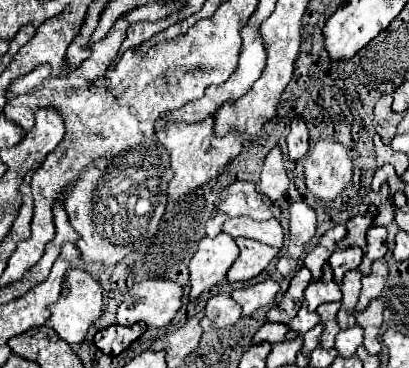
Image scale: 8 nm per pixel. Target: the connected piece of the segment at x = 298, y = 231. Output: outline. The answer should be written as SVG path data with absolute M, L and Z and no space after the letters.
M294 201L290 205L290 245L276 265L280 275L288 275L296 267L304 247L310 243L314 233L316 233L314 209L306 201Z

